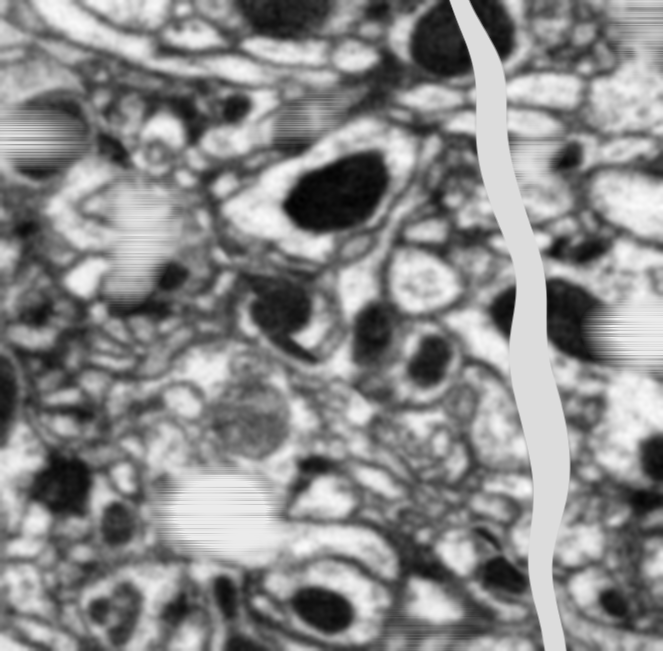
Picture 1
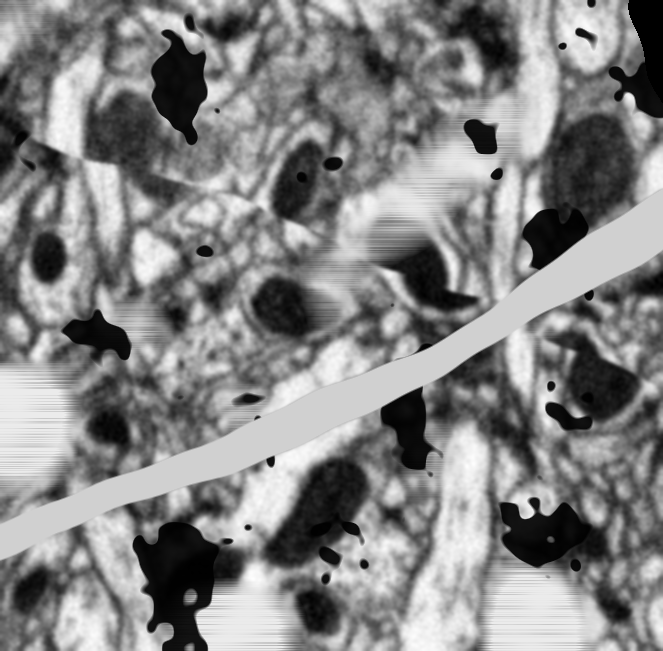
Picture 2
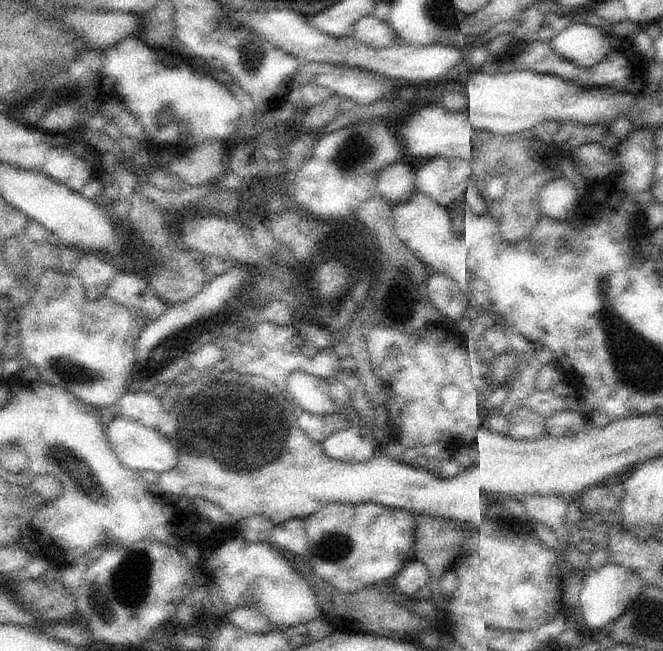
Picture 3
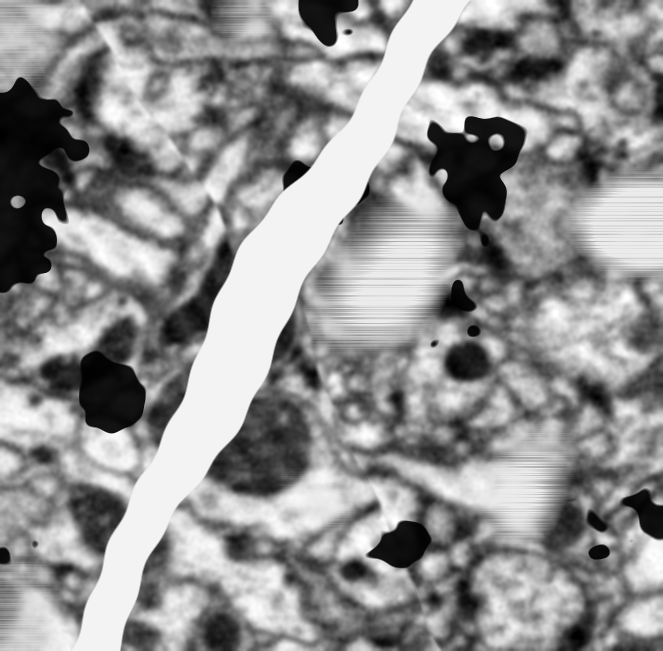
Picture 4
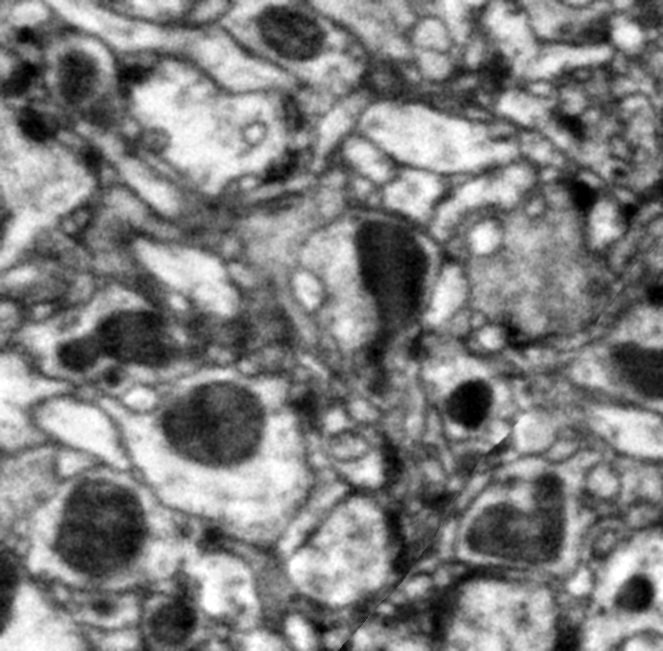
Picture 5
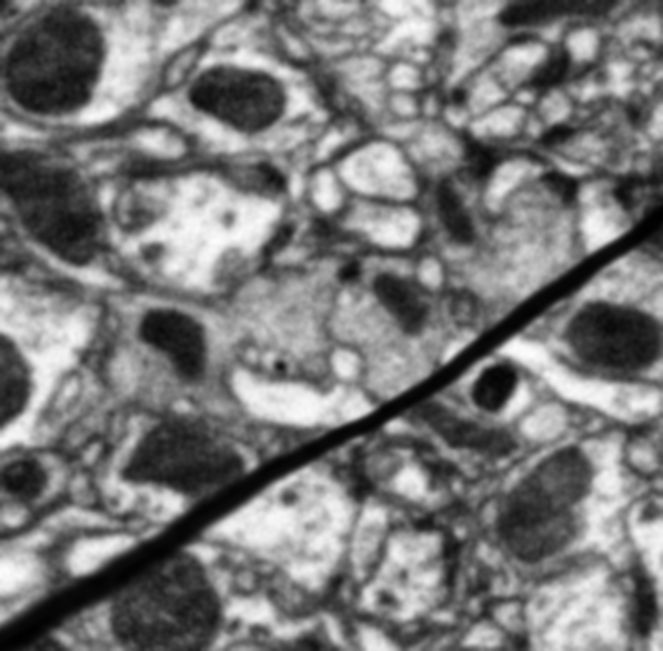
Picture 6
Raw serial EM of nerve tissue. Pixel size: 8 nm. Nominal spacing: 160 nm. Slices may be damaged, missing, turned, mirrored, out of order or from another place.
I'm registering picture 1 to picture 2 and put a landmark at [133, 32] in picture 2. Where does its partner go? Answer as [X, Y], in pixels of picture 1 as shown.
[147, 466]

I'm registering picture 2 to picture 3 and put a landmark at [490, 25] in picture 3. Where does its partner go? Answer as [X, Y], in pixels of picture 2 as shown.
[547, 435]

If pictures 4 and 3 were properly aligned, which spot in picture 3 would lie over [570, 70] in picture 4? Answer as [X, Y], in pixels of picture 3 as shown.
[557, 39]

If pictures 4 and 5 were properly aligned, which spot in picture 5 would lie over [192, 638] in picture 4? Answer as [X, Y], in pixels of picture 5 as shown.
[139, 620]

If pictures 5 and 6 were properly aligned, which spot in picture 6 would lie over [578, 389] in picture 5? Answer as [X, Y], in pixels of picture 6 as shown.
[576, 371]

